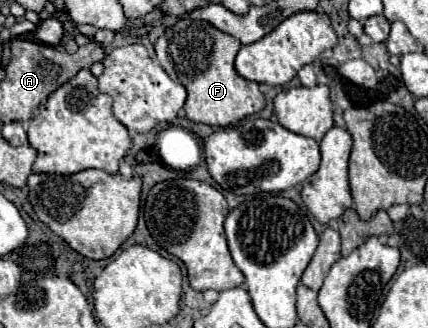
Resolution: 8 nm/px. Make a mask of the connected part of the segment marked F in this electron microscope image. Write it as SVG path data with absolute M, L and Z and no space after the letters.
M181 17L155 41L155 53L161 67L187 89L185 113L193 123L229 127L265 107L259 85L243 79L233 67L239 47L241 43L235 37L215 29L207 21L191 17Z

